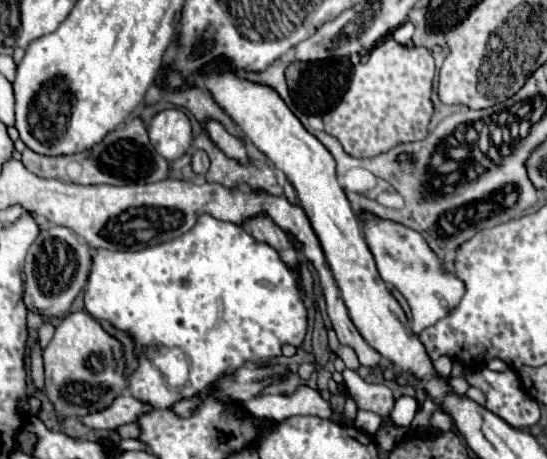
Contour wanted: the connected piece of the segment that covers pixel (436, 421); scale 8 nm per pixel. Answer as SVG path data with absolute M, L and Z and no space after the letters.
M434 412L434 414L432 414L430 424L432 424L434 428L438 428L438 430L444 430L444 432L452 428L452 420L450 420L444 412Z

